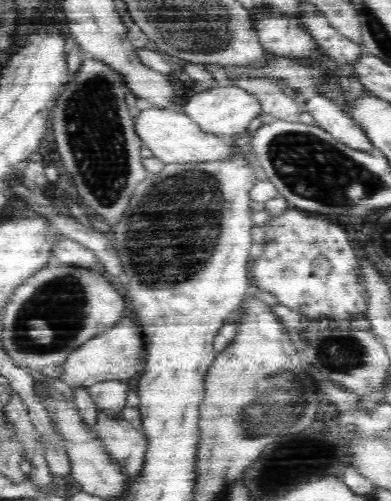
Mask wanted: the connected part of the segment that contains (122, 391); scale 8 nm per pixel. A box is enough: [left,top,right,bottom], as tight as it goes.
[87,381,128,415]

